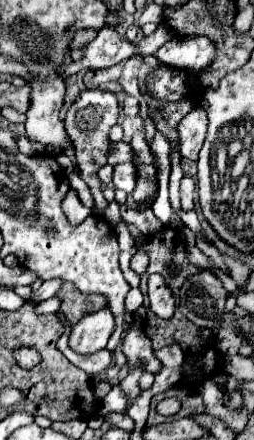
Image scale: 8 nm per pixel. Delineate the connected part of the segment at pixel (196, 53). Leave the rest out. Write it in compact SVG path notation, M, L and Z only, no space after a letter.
M201 36L201 38L175 38L171 42L167 42L165 46L161 46L155 56L173 66L173 68L185 68L185 70L203 70L209 62L213 62L213 58L217 48L213 46L213 42L209 42L209 38Z

